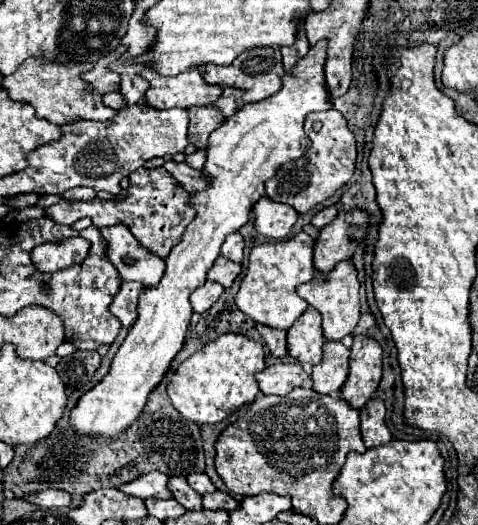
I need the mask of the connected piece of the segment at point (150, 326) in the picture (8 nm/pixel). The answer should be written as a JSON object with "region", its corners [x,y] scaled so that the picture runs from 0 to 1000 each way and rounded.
{"region":[[[665,78],[649,90],[644,105],[636,105],[615,131],[594,143],[586,177],[544,196],[506,200],[439,257],[431,310],[423,318],[435,356],[397,371],[397,390],[410,402],[410,413],[389,432],[377,463],[364,467],[356,486],[343,493],[347,516],[339,535],[318,550],[301,547],[289,581],[289,608],[247,665],[226,714],[176,749],[151,779],[146,806],[163,825],[247,832],[293,790],[310,749],[351,710],[360,684],[385,657],[397,619],[397,558],[431,535],[431,520],[460,486],[460,467],[473,448],[519,425],[527,390],[552,371],[552,349],[573,337],[590,310],[623,303],[644,288],[649,269],[632,246],[636,223],[653,211],[695,204],[678,150],[678,82],[682,78]]]}

